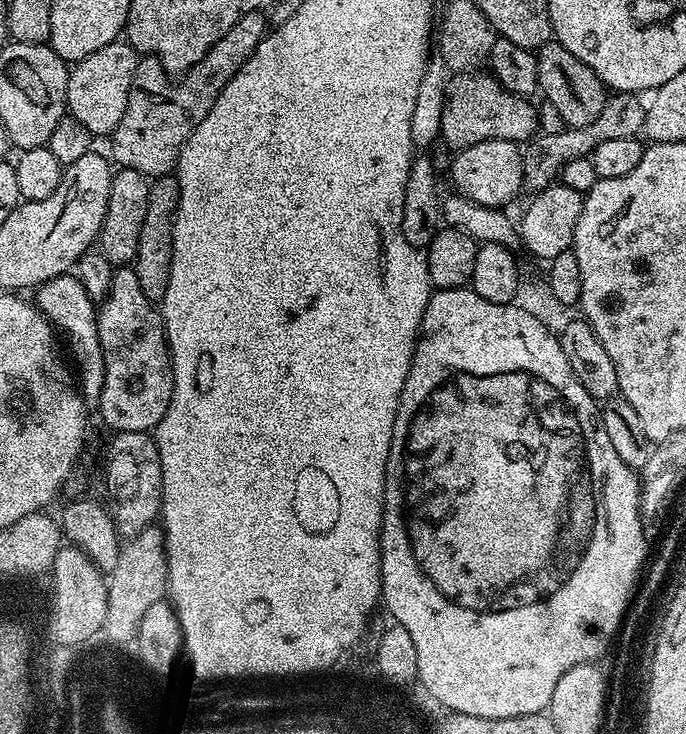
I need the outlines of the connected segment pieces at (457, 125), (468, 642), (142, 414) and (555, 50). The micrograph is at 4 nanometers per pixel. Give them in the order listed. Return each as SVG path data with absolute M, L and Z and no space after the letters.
M487 71L455 73L449 79L444 95L441 137L452 150L474 146L487 140L527 141L537 131L536 108L528 103L525 97L515 96L502 87L495 76Z
M471 287L462 288L441 288L433 291L428 305L424 311L424 317L420 323L420 334L416 341L416 352L412 355L412 365L410 374L406 378L406 386L402 390L402 398L398 406L398 414L394 418L394 430L392 431L392 445L390 454L386 462L386 474L384 475L384 523L380 526L380 591L382 593L383 607L388 607L388 612L393 621L400 623L411 635L417 650L417 672L418 680L424 683L424 688L437 700L441 709L453 713L468 715L471 718L530 718L537 713L543 712L548 704L552 702L554 686L558 678L566 670L599 661L609 651L608 643L613 643L614 637L621 630L621 625L625 620L625 613L633 601L634 593L638 588L638 581L642 576L642 569L645 567L644 551L648 544L644 541L644 524L640 510L640 487L641 482L637 473L628 467L622 458L618 458L618 450L614 450L614 445L610 442L610 434L606 434L606 426L602 419L601 405L590 394L586 394L586 386L578 382L574 370L570 370L570 362L566 362L566 354L562 354L557 333L551 332L538 317L532 312L527 312L524 308L516 308L515 303L499 304L498 302L486 302Z
M120 266L112 273L109 290L99 301L96 313L98 338L104 355L104 381L98 397L100 416L117 432L151 433L162 422L170 406L174 378L172 377L172 353L168 350L168 335L164 332L164 317L153 300L142 294L135 267Z
M553 38L536 52L536 65L539 91L544 91L543 99L560 111L564 125L570 128L589 126L598 118L606 99L606 86L582 58L574 58L566 46Z

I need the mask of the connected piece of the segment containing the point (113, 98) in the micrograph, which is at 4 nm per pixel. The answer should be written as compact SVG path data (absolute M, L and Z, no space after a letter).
M119 39L102 46L102 50L94 50L94 54L86 54L86 58L75 61L68 73L67 115L78 118L78 122L82 122L82 126L86 126L86 130L90 130L93 137L111 137L118 122L122 122L122 114L126 114L126 98L130 98L130 82L134 78L137 59L136 49L123 39Z

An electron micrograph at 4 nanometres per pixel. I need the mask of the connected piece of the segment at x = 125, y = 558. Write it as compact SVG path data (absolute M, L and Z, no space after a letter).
M151 524L121 547L118 566L107 577L107 616L102 630L110 640L109 643L116 645L128 642L130 635L136 632L142 615L146 614L147 607L165 597L167 579L168 567L165 564L163 529Z

